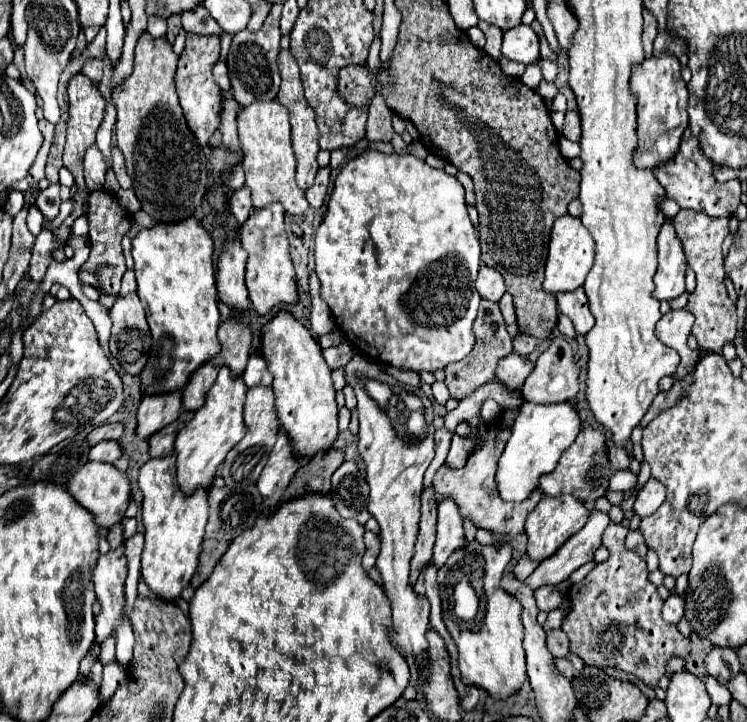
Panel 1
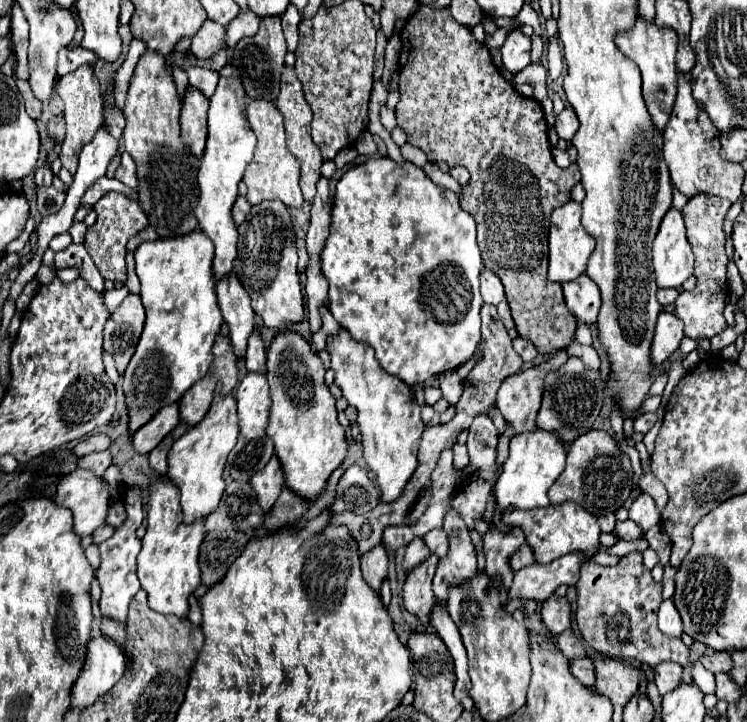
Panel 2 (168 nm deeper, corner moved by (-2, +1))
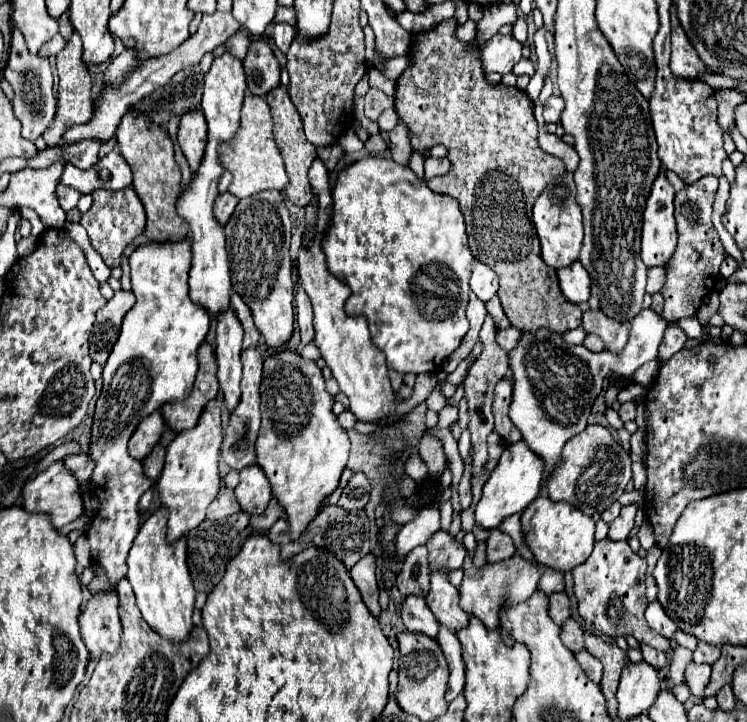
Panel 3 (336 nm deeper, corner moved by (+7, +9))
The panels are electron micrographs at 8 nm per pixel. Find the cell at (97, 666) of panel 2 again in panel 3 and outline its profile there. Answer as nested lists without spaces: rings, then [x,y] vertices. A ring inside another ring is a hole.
[[[108,586],[106,592],[90,598],[80,614],[80,628],[82,638],[94,658],[100,658],[104,652],[118,652],[122,624],[118,616],[116,586]]]

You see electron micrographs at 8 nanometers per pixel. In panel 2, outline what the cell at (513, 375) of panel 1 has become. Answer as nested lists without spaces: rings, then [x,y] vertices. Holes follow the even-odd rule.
[[[547,360],[543,364],[521,370],[519,374],[513,374],[511,378],[505,378],[505,382],[503,382],[503,386],[499,388],[499,394],[497,394],[497,406],[499,406],[501,414],[505,416],[505,420],[513,424],[517,434],[525,432],[525,430],[535,430],[535,418],[539,414],[539,406],[541,406],[541,400],[543,400],[543,380],[551,370],[557,370],[557,368],[559,366],[553,366],[553,362]]]

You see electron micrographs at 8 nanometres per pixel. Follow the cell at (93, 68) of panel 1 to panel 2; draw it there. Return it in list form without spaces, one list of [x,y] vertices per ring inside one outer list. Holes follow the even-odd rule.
[[[63,48],[59,52],[59,78],[67,72],[73,72],[77,70],[79,66],[83,64],[89,64],[93,66],[95,64],[95,54],[91,54],[91,50],[85,50],[85,48]]]

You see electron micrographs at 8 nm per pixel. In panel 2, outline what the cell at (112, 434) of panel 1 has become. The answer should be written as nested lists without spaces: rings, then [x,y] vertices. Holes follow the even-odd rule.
[[[91,434],[87,436],[85,440],[81,440],[73,452],[79,454],[79,456],[85,456],[85,454],[91,454],[91,452],[99,452],[99,450],[107,450],[111,446],[111,438],[107,434]]]

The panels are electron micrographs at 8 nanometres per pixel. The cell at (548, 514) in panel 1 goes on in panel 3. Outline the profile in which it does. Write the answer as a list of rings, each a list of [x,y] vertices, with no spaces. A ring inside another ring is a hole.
[[[538,496],[522,512],[522,526],[526,530],[526,542],[538,564],[544,564],[558,572],[570,572],[572,568],[586,562],[594,546],[596,522],[568,502],[552,502],[550,498]]]

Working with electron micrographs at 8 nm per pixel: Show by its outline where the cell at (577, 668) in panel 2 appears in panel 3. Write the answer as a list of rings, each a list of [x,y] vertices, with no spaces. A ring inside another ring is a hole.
[[[588,650],[578,652],[576,660],[580,662],[580,666],[584,668],[584,672],[588,674],[588,678],[592,682],[600,682],[602,680],[602,662],[598,662],[598,658],[594,658]]]

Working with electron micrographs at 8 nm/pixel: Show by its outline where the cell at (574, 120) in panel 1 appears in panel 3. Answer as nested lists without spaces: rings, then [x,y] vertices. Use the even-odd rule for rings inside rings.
[[[550,96],[544,104],[544,120],[546,122],[558,122],[562,110],[564,110],[564,100],[560,96]]]

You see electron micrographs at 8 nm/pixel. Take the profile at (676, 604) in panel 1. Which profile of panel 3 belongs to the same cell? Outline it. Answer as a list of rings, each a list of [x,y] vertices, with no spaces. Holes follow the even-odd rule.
[[[658,600],[648,604],[648,608],[646,608],[646,620],[648,620],[648,624],[650,624],[650,628],[654,632],[658,632],[658,634],[662,634],[666,638],[672,638],[674,632],[678,630],[678,626],[674,624],[674,620],[670,620],[666,616],[666,612],[662,610],[662,606],[658,604]]]

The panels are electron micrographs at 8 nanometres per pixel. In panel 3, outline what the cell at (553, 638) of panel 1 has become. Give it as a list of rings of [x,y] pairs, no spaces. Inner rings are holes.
[[[570,618],[570,620],[564,622],[560,638],[562,638],[564,646],[568,646],[572,652],[580,652],[584,648],[584,628],[574,618]]]

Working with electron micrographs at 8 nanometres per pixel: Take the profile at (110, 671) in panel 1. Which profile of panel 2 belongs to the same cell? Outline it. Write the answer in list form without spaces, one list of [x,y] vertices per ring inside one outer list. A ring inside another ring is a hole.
[[[103,620],[101,622],[101,632],[105,638],[113,638],[115,644],[123,650],[125,648],[125,628],[119,626],[119,624],[113,624],[109,620]]]

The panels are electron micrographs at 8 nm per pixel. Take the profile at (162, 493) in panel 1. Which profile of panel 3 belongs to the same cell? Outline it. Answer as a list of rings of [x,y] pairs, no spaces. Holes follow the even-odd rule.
[[[166,508],[154,512],[140,528],[132,550],[128,554],[128,582],[134,588],[136,604],[142,612],[146,624],[170,642],[186,642],[194,628],[192,610],[194,610],[194,586],[186,566],[186,540],[180,538],[174,544],[166,542]]]

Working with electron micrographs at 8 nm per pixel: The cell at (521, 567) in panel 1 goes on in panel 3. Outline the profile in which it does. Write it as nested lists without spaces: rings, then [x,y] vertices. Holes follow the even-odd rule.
[[[492,530],[486,544],[488,544],[488,562],[490,564],[512,558],[516,554],[516,546],[514,546],[512,538],[500,530]]]

